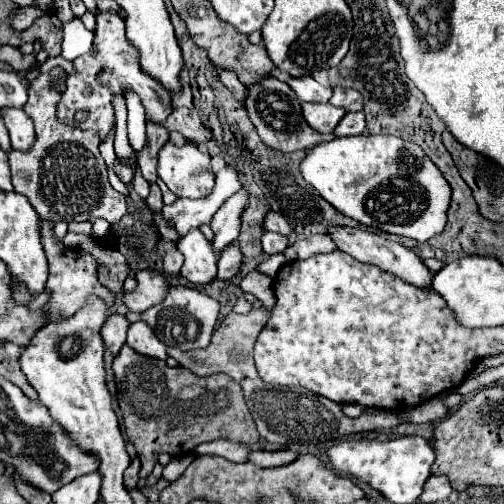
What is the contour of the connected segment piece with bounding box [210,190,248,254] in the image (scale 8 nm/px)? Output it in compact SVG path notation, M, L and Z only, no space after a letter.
M240 190L234 196L230 196L226 204L214 214L210 222L212 232L214 232L214 240L212 240L214 254L222 252L228 244L236 240L238 230L240 230L240 214L246 208L246 200L248 200L248 192Z

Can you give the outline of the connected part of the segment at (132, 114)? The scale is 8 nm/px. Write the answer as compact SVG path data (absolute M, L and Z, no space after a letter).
M128 94L126 96L126 106L128 106L128 136L130 144L136 152L142 152L146 146L146 116L144 116L144 106L140 104L138 96Z

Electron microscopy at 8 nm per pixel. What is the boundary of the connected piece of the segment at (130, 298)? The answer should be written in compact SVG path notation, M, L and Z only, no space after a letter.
M140 270L136 272L138 276L138 286L132 292L122 294L122 304L130 312L144 312L150 306L158 304L160 298L164 298L164 292L168 290L168 282L162 272L152 272L152 270Z

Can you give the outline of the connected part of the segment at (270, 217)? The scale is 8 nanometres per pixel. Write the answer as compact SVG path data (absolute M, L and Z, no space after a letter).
M268 210L268 212L264 214L264 230L280 232L280 234L284 234L284 236L288 236L288 234L292 232L290 224L286 222L286 218L280 216L280 214L274 212L274 210Z

